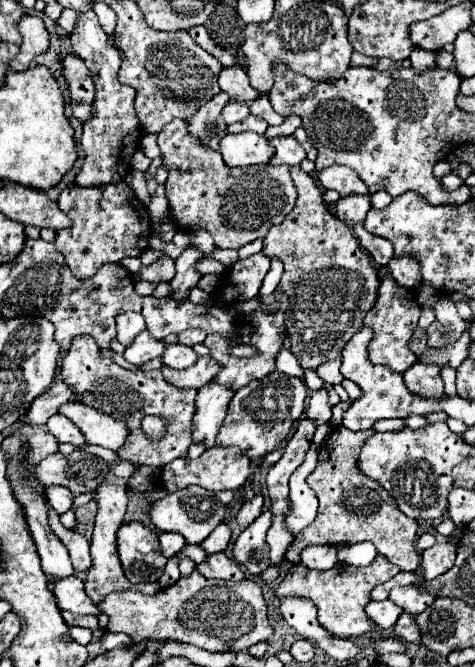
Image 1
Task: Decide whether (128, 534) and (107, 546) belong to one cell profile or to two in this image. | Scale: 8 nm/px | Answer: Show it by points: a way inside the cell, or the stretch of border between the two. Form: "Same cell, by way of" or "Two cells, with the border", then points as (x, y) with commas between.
Two cells, with the border (124, 523), (118, 529), (117, 542), (118, 555), (127, 580), (133, 584), (159, 583)

